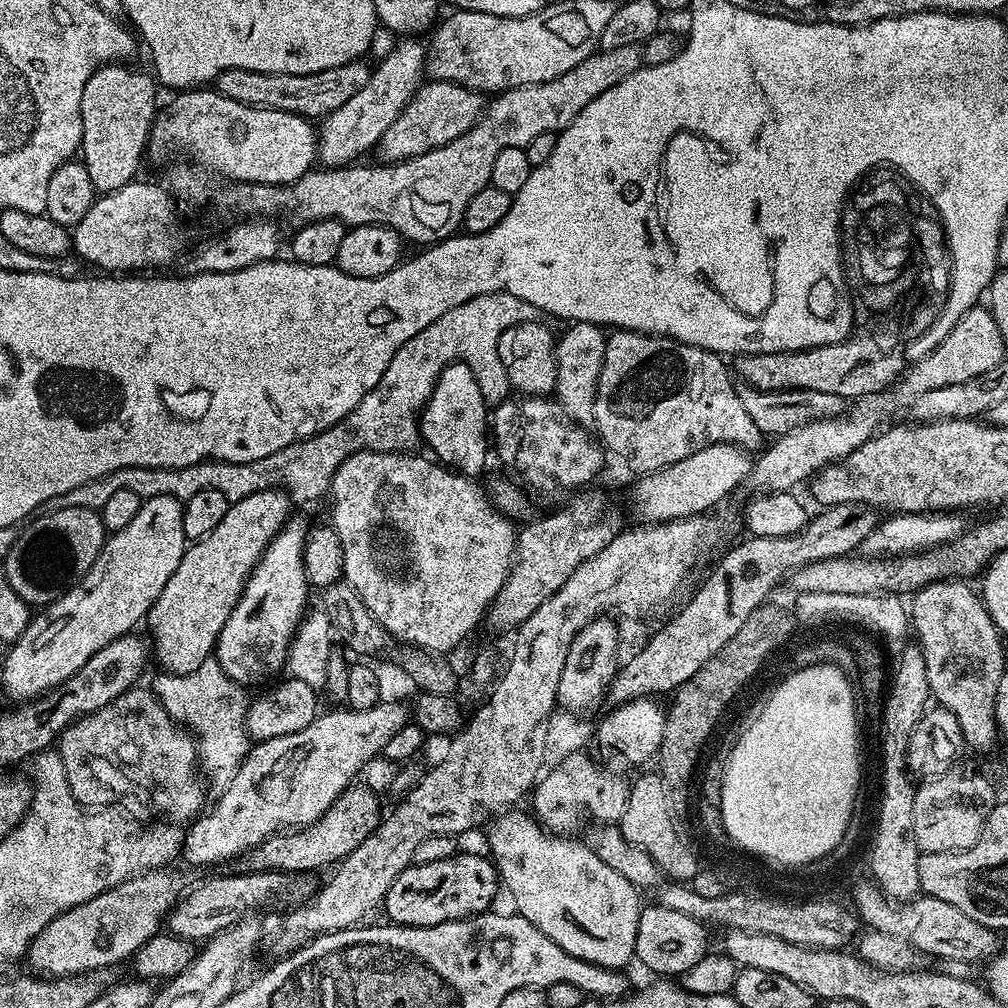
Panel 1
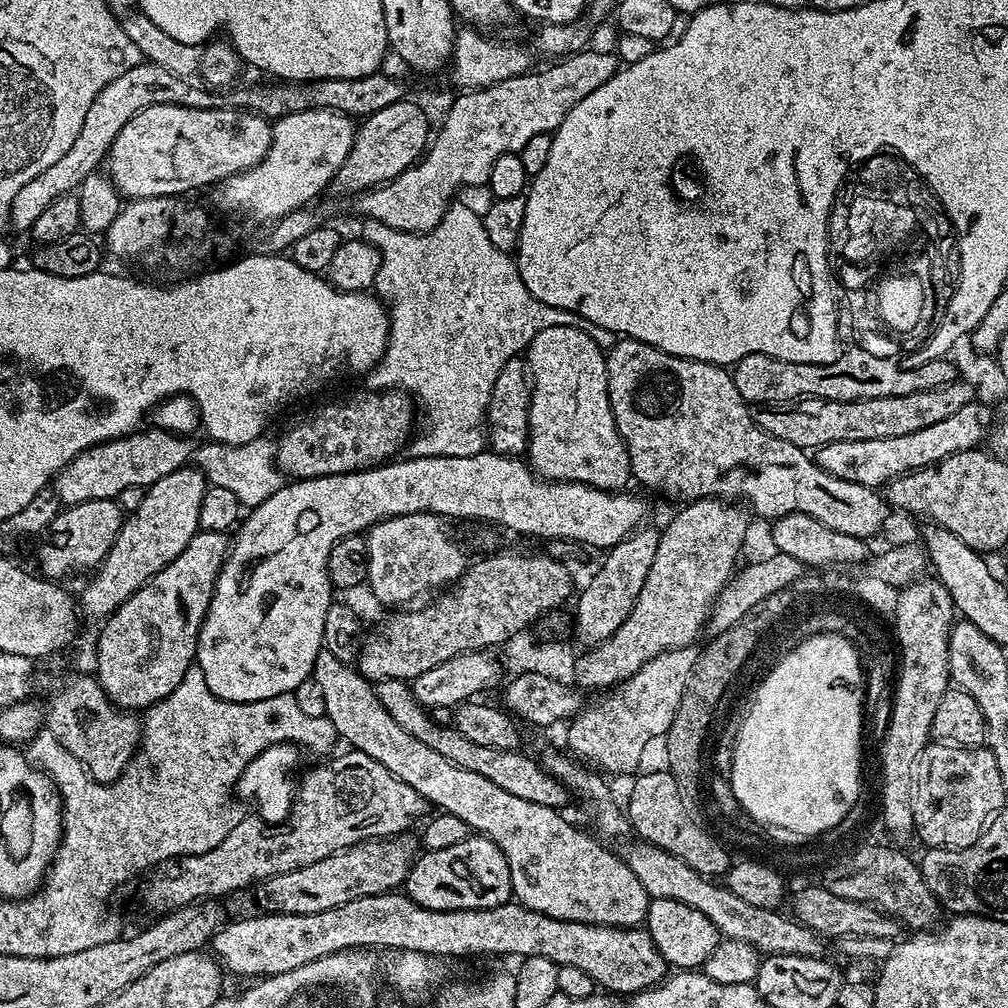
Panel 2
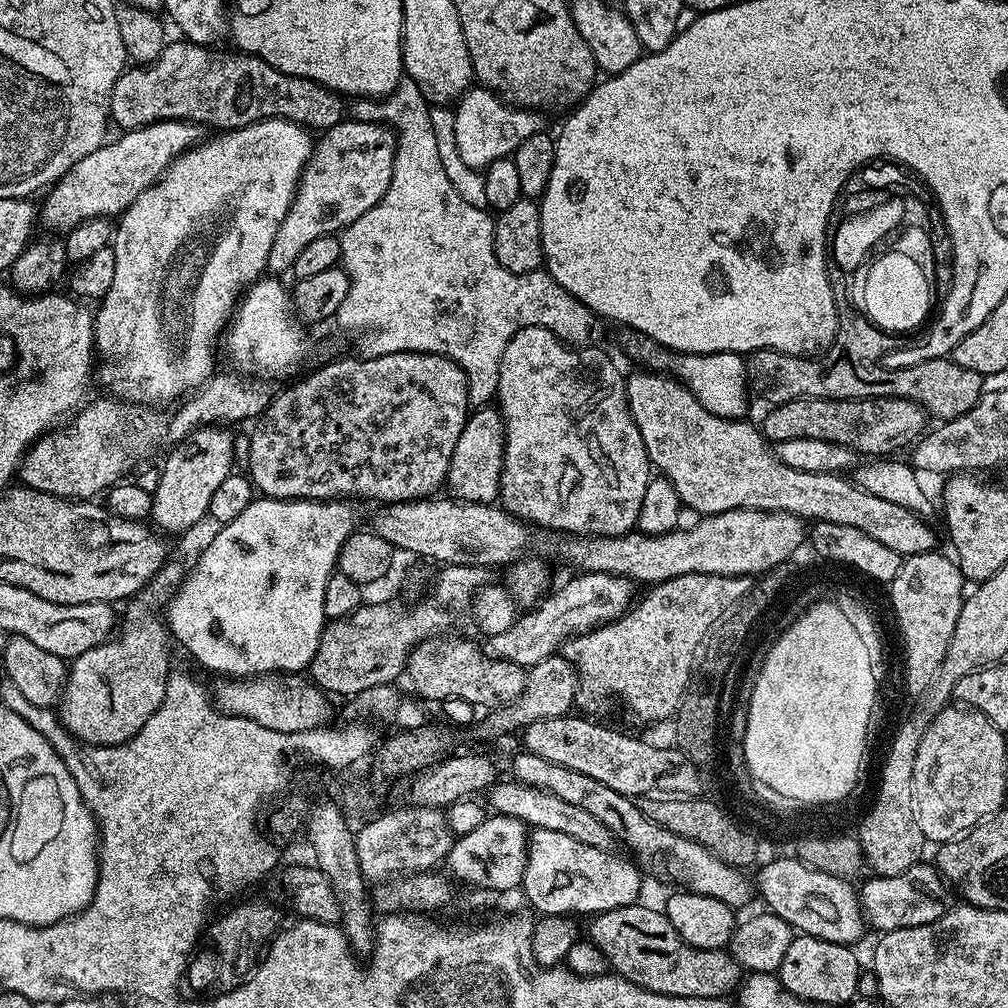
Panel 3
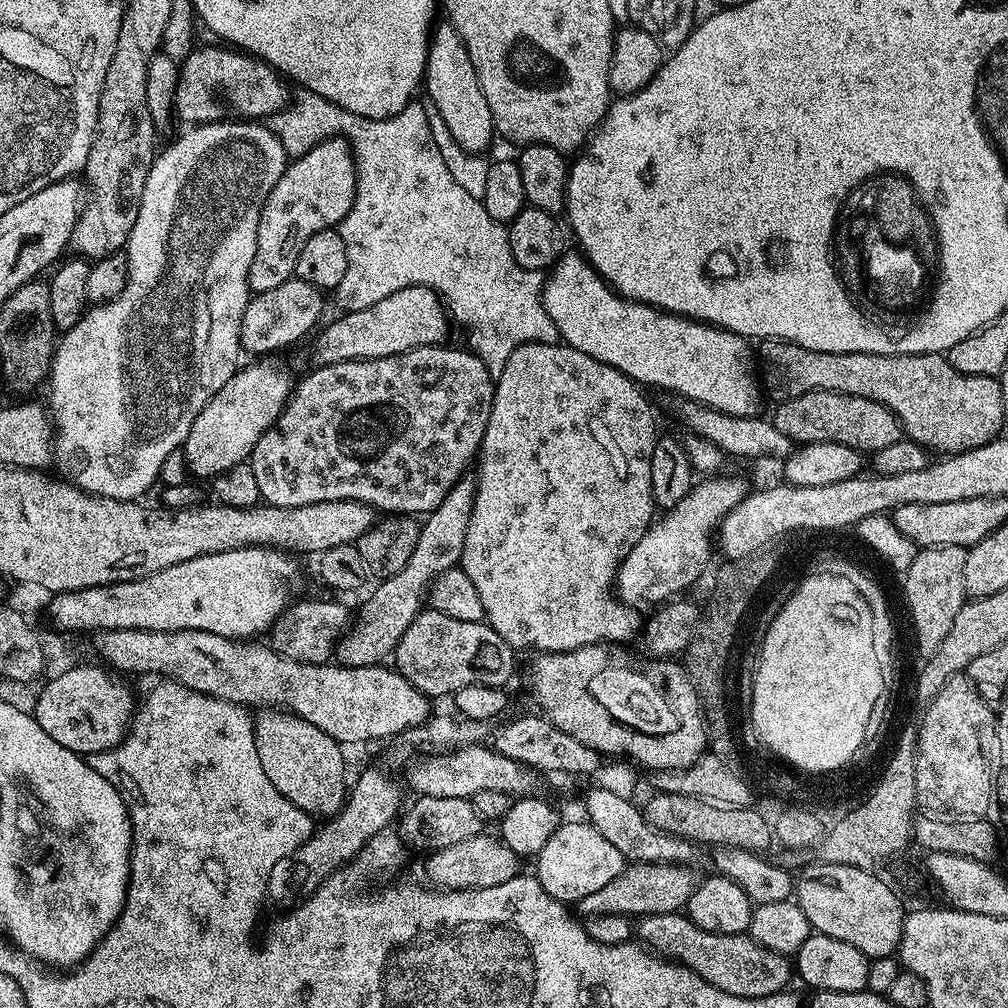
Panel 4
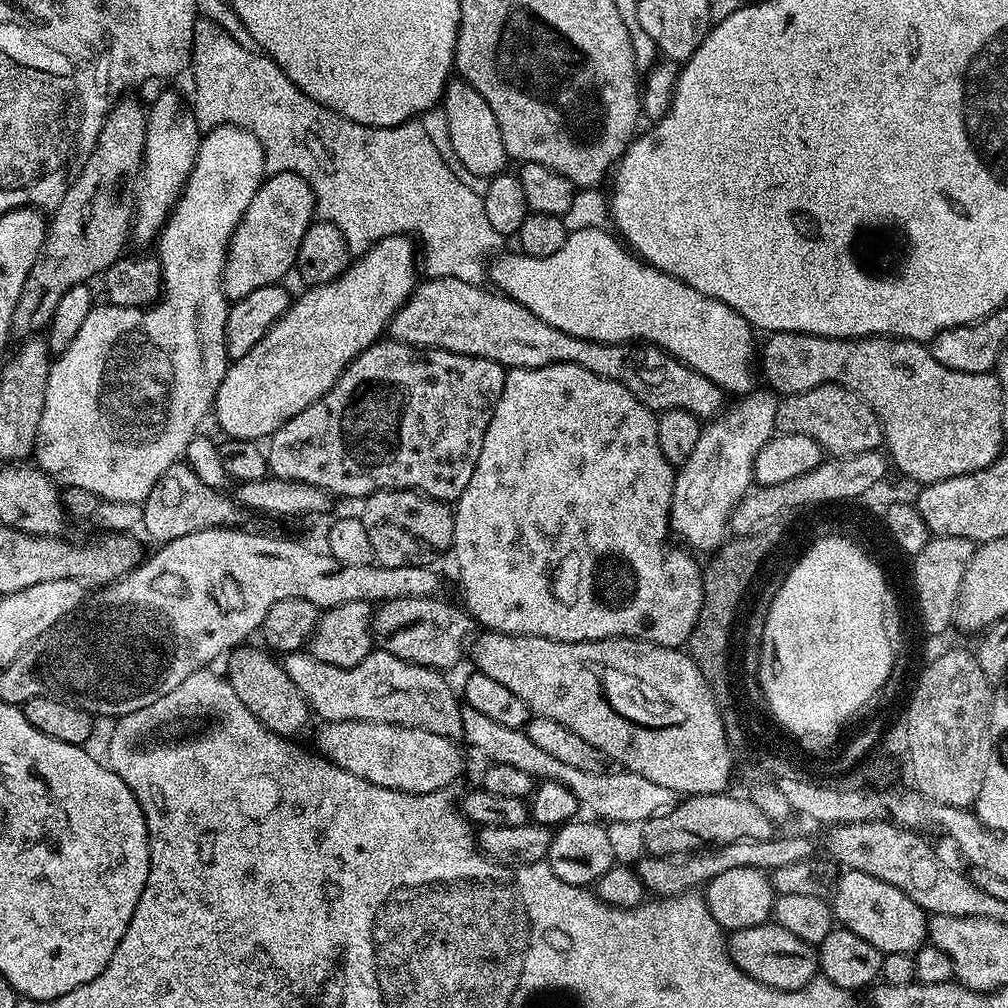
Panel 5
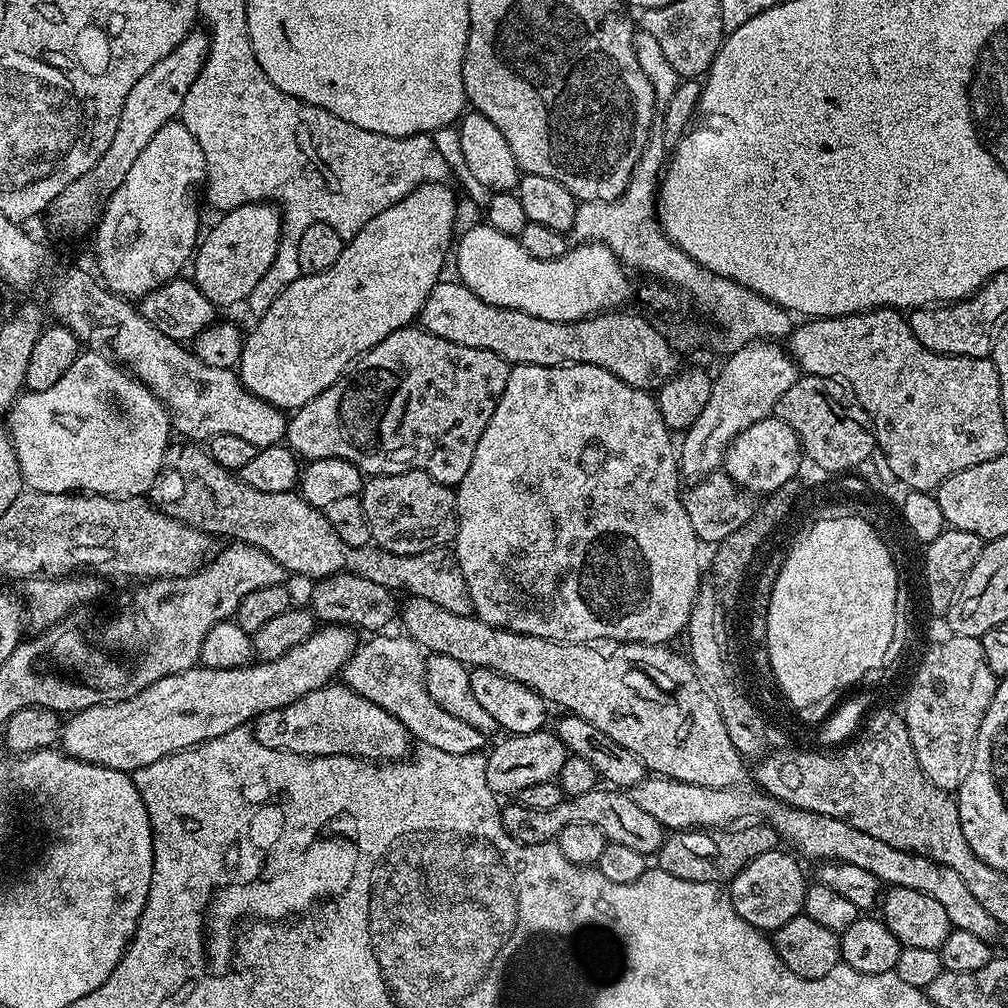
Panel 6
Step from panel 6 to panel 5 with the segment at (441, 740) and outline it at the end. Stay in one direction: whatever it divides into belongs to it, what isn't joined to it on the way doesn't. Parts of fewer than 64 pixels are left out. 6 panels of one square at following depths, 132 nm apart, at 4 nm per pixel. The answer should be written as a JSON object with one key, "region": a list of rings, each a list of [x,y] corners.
{"region":[[[301,650],[287,653],[282,667],[290,682],[294,682],[304,696],[309,709],[321,716],[321,721],[369,720],[379,724],[405,724],[455,741],[464,735],[461,701],[437,669],[408,664],[402,658],[394,658],[394,654],[379,650],[369,652],[368,657],[353,668],[318,662],[307,651]]]}

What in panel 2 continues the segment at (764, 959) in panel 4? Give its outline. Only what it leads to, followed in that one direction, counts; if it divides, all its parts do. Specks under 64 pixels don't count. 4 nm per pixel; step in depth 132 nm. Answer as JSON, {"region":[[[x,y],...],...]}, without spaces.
{"region":[[[393,890],[377,896],[359,896],[345,904],[322,910],[318,914],[286,914],[268,912],[264,916],[248,916],[245,920],[225,923],[210,941],[215,959],[229,973],[236,976],[263,978],[274,974],[286,974],[286,970],[298,970],[306,962],[326,958],[335,952],[349,950],[373,950],[372,948],[396,948],[397,953],[421,952],[433,958],[440,956],[541,956],[550,958],[562,968],[583,970],[605,993],[621,992],[627,998],[653,988],[666,976],[666,965],[658,946],[643,927],[611,928],[601,924],[586,924],[550,918],[538,910],[530,910],[519,902],[499,904],[493,908],[474,910],[426,910],[418,906],[403,891]]]}

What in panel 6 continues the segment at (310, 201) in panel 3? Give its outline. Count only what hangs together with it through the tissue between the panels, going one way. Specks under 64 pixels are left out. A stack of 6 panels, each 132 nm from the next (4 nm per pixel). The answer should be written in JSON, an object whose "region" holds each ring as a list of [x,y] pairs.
{"region":[[[257,202],[239,204],[219,218],[221,220],[209,230],[208,237],[206,232],[199,241],[190,276],[210,303],[243,305],[278,254],[282,212],[275,203]]]}

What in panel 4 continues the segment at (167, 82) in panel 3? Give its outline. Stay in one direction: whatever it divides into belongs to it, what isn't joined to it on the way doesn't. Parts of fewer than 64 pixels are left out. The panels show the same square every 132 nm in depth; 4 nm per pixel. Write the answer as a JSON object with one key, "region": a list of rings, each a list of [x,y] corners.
{"region":[[[228,46],[220,47],[224,48],[193,47],[192,52],[179,65],[180,77],[176,86],[174,109],[177,121],[180,119],[184,126],[215,124],[227,121],[229,118],[239,118],[244,122],[260,122],[288,107],[290,103],[289,85],[286,83],[285,77],[281,76],[276,69],[271,68],[263,60],[248,55],[247,52],[233,50]]]}

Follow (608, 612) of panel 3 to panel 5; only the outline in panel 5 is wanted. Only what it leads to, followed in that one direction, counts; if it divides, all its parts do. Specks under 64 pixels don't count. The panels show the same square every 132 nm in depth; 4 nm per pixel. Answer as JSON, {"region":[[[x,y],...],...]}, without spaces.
{"region":[[[753,390],[739,397],[733,408],[731,405],[723,414],[707,421],[701,427],[698,442],[694,442],[694,450],[690,450],[690,458],[676,472],[668,523],[671,531],[675,535],[677,532],[685,540],[683,543],[697,553],[712,554],[725,542],[724,531],[729,531],[733,510],[753,487],[754,458],[758,458],[758,450],[776,432],[778,400],[771,391],[763,391]]]}

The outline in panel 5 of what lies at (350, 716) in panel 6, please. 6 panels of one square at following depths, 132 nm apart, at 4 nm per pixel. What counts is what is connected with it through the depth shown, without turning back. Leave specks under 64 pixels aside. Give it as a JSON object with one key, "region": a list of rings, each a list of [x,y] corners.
{"region":[[[329,720],[319,726],[315,751],[328,763],[374,786],[414,794],[444,792],[464,768],[461,745],[442,734],[430,734],[430,730],[369,720]]]}

